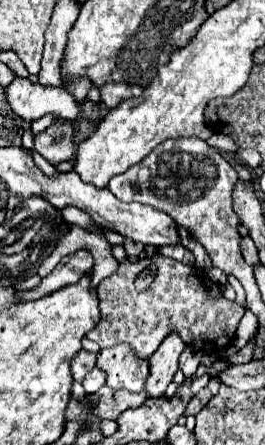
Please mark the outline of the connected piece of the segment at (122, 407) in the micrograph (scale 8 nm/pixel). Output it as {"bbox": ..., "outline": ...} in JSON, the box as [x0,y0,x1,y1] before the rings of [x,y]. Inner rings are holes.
{"bbox":[87,385,147,419],"outline":[[[103,385],[97,393],[87,395],[87,401],[97,401],[95,415],[101,419],[117,419],[119,413],[135,409],[147,401],[147,393],[127,393],[125,389],[111,389]]]}

